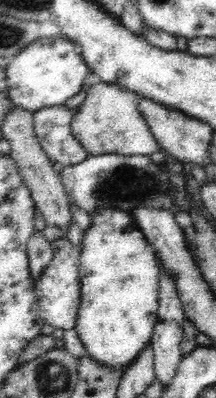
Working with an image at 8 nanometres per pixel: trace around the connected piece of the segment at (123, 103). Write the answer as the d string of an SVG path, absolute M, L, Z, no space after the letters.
M90 79L87 85L87 96L77 109L72 121L72 132L75 138L89 155L99 154L141 154L150 156L160 149L153 137L149 124L139 109L137 94L121 89L117 85Z

